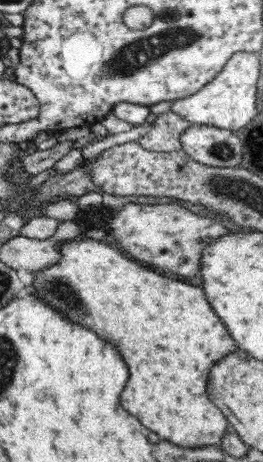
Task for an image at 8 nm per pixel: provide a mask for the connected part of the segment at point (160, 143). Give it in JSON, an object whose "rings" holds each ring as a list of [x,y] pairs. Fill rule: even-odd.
{"rings":[[[166,112],[151,118],[152,130],[138,140],[142,148],[155,152],[173,152],[181,149],[180,135],[191,123],[174,112]]]}

